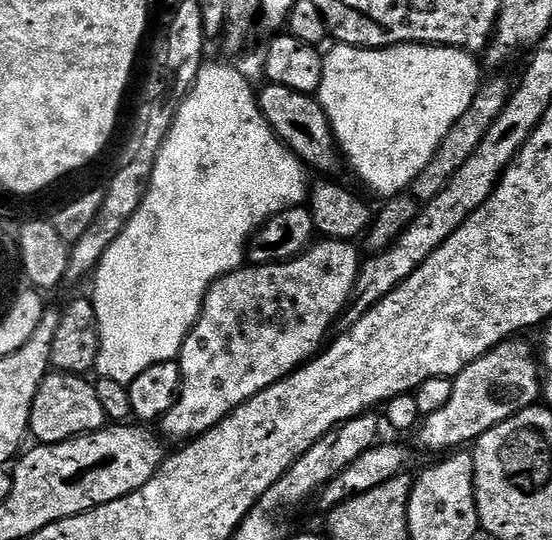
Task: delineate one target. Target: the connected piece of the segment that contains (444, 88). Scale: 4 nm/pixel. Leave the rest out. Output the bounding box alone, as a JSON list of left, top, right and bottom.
[317,44,481,196]

